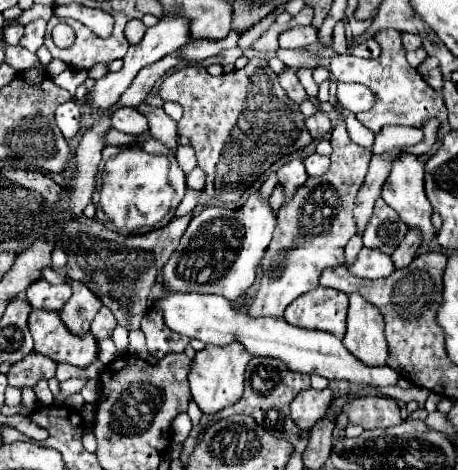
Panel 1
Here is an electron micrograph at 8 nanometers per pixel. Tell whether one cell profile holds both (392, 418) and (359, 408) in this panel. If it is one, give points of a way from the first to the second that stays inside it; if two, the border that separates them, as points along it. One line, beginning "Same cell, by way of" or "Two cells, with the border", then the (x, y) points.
Same cell, by way of (374, 413)

